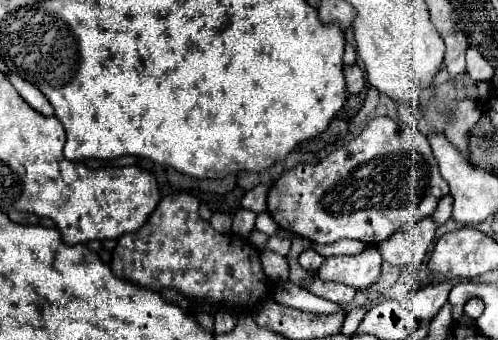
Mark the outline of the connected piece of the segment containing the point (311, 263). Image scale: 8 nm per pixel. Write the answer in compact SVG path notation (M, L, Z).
M306 249L306 251L302 251L302 253L300 253L298 263L300 263L300 267L302 267L304 271L316 273L316 271L318 271L318 267L324 263L324 257L322 257L322 255L318 255L318 253L316 253L316 251L312 251L312 249Z

